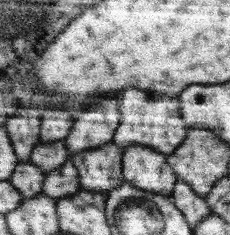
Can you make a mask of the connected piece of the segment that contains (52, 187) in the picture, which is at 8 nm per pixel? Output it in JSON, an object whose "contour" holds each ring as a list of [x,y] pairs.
{"contour":[[[68,159],[61,167],[45,174],[42,193],[55,199],[73,196],[82,189],[80,185],[79,171],[71,159]]]}

